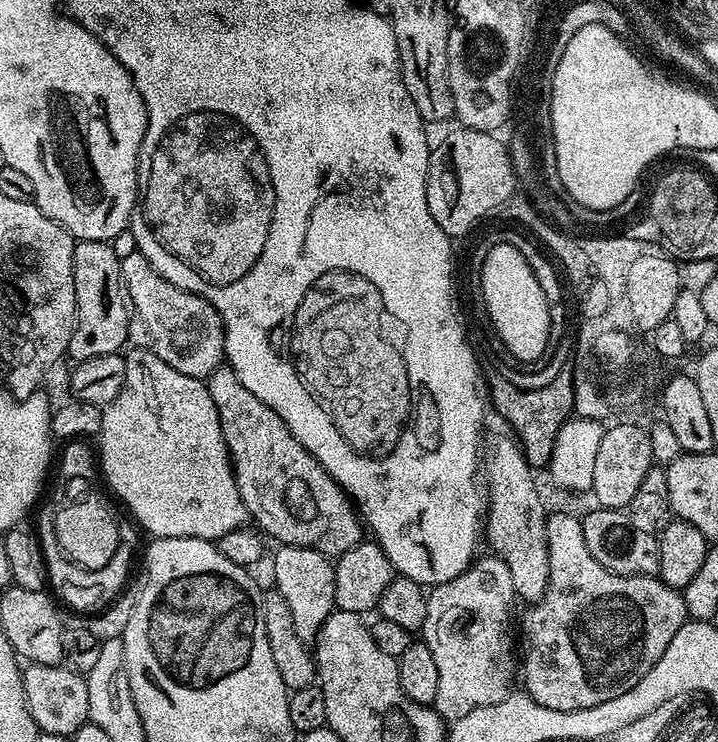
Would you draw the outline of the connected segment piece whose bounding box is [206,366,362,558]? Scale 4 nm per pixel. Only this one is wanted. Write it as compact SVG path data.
M227 366L217 368L211 376L207 377L206 383L210 390L210 398L214 398L214 406L218 406L218 418L222 426L222 438L226 442L228 453L232 456L232 469L236 475L238 494L246 506L249 517L254 521L255 527L265 537L271 538L273 536L274 539L280 540L276 542L279 542L281 545L297 544L298 546L306 546L307 548L317 548L323 556L329 558L339 558L343 552L350 550L355 544L361 543L360 528L362 532L362 521L352 501L340 489L339 484L334 482L334 478L330 478L328 471L300 445L298 438L294 438L294 434L290 434L290 430L282 422L282 418L278 418L278 414L274 414L274 410L270 410L270 406L266 406L261 400L254 398L254 394L250 394L250 390L246 390L246 386L242 386L242 382L238 382L238 378L232 373L232 369Z

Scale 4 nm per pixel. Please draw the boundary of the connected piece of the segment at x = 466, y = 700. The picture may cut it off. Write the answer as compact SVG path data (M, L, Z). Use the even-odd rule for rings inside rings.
M488 555L473 561L471 567L448 582L435 585L429 592L426 619L420 631L421 641L433 655L438 669L438 691L433 708L445 721L451 722L476 709L497 705L512 694L518 660L514 658L512 612L518 602L509 567L499 557Z

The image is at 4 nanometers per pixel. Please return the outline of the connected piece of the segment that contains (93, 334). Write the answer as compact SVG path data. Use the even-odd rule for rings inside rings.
M82 240L72 245L76 326L70 334L66 353L72 362L114 354L123 349L123 344L129 343L130 305L120 278L120 262L111 243L103 240Z

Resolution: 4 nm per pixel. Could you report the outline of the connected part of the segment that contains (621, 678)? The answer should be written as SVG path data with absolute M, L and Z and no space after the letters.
M553 511L546 519L546 538L550 558L548 589L544 597L533 603L529 607L532 609L524 616L524 644L528 649L524 652L524 660L522 656L523 691L530 698L534 698L534 702L538 706L546 706L550 710L586 710L590 706L602 706L602 702L610 702L610 698L618 698L618 694L626 694L630 690L634 690L634 686L638 686L638 682L642 682L642 678L646 678L646 674L650 674L650 670L658 662L658 658L662 658L662 654L666 654L666 646L670 646L670 638L674 638L674 634L678 634L685 627L684 620L689 619L686 602L681 589L666 586L657 577L619 576L603 568L598 562L598 558L594 558L594 554L590 554L590 550L586 550L586 538L582 534L581 517L571 516L566 511Z

